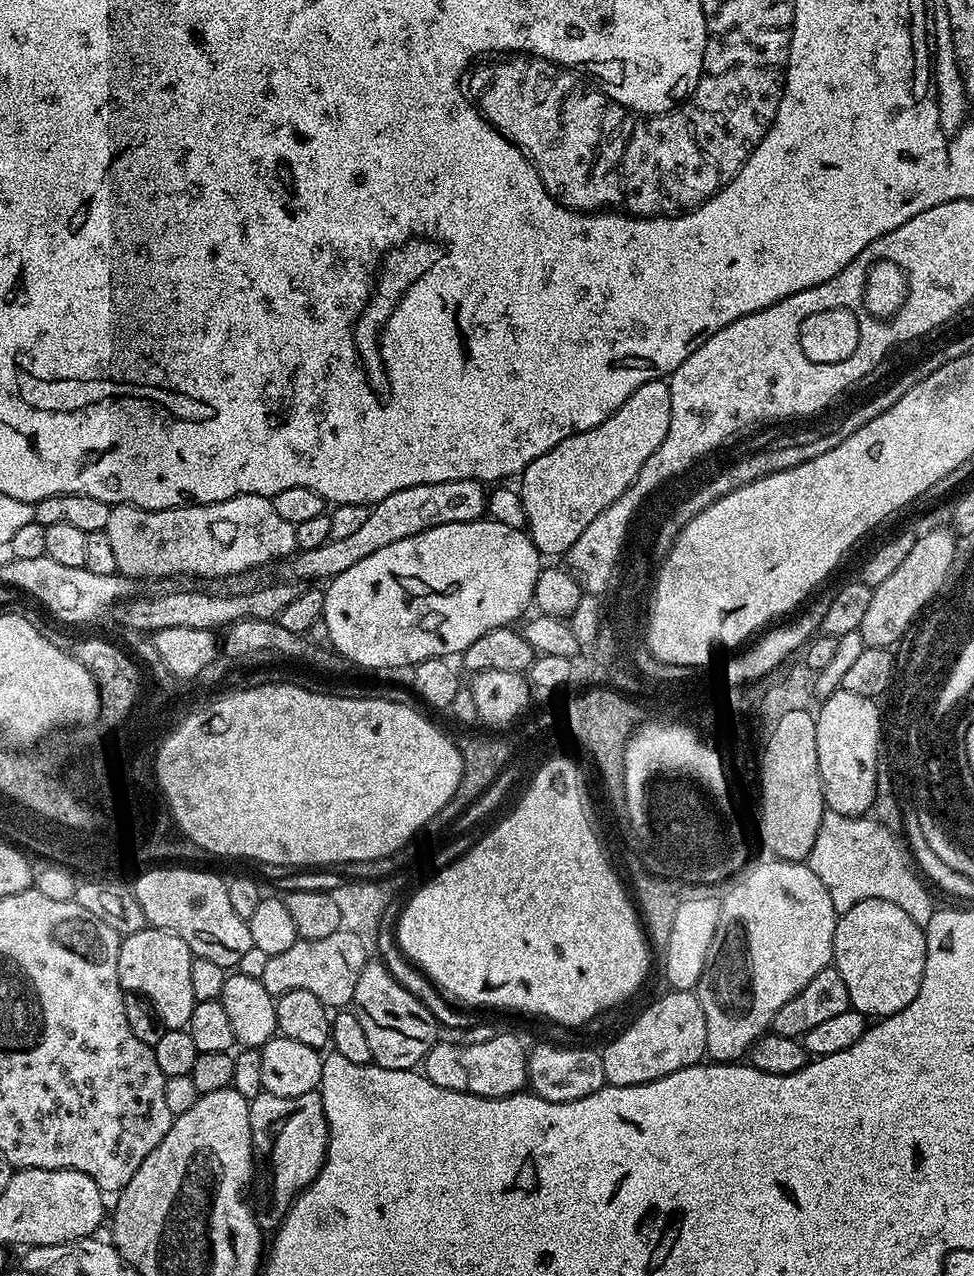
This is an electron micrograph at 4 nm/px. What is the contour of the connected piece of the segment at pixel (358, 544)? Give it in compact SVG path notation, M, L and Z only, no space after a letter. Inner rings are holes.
M451 480L394 490L394 494L369 507L365 524L355 534L347 538L328 540L314 550L297 551L283 565L284 572L288 575L285 577L296 582L328 582L332 577L350 570L350 566L362 562L362 558L370 558L370 554L374 554L374 550L382 550L382 546L402 542L402 538L414 538L414 534L422 534L434 526L485 519L489 493L489 489L479 480Z

